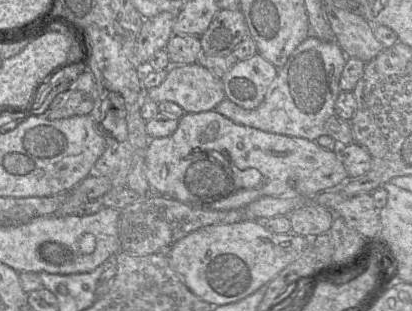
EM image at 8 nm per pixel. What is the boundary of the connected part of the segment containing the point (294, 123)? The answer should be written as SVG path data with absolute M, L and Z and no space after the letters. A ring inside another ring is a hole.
M310 35L291 53L286 63L278 68L275 79L258 107L251 110L243 109L225 97L214 110L237 124L265 132L316 141L326 134L326 122L335 115L335 103L341 93L340 78L347 59L348 57L335 40L322 41Z

